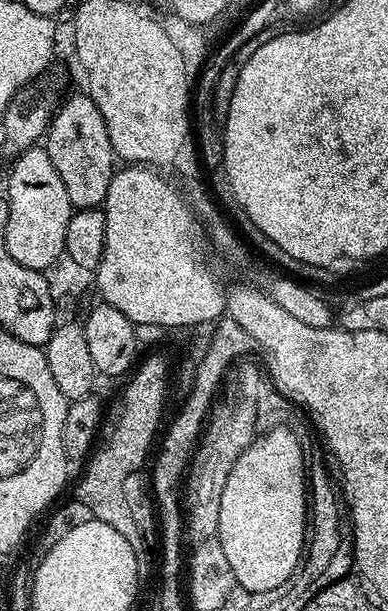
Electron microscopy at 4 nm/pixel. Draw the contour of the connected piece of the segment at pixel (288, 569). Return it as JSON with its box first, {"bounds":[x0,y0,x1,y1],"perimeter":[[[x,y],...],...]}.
{"bounds":[218,429,305,592],"perimeter":[[[273,429],[256,438],[233,464],[221,495],[218,537],[240,590],[266,592],[297,568],[303,551],[299,481],[305,477],[305,451],[291,430]]]}

